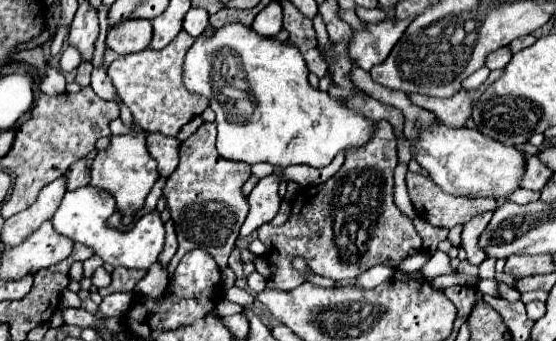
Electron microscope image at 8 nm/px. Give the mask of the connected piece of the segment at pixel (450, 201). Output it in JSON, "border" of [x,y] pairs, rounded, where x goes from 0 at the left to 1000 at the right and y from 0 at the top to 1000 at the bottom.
{"border":[[[732,504],[732,557],[746,616],[782,666],[815,669],[865,628],[887,622],[894,592],[887,581],[833,581],[797,563],[764,516]]]}

